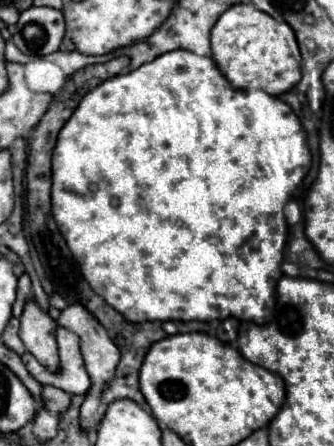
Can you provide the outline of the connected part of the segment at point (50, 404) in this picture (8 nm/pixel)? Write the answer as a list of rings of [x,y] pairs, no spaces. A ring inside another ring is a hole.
[[[43,386],[41,396],[43,396],[43,406],[55,416],[65,412],[69,408],[69,402],[71,402],[71,396],[55,386]]]

